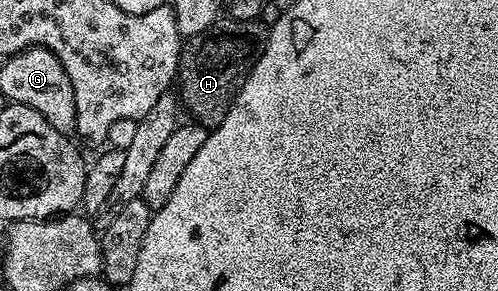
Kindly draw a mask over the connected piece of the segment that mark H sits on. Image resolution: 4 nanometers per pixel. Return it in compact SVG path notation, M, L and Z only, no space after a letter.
M218 20L213 23L207 32L199 32L195 37L188 39L182 45L181 59L177 65L176 85L179 89L179 102L182 107L189 109L188 117L199 126L212 128L218 126L227 116L227 112L233 106L237 93L247 80L251 68L261 56L261 49L267 41L267 30L260 21L234 22L232 20Z

